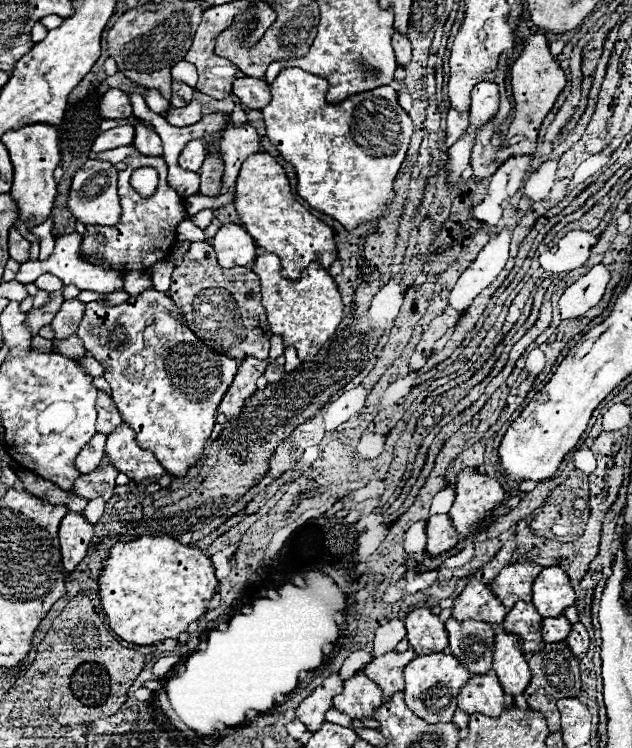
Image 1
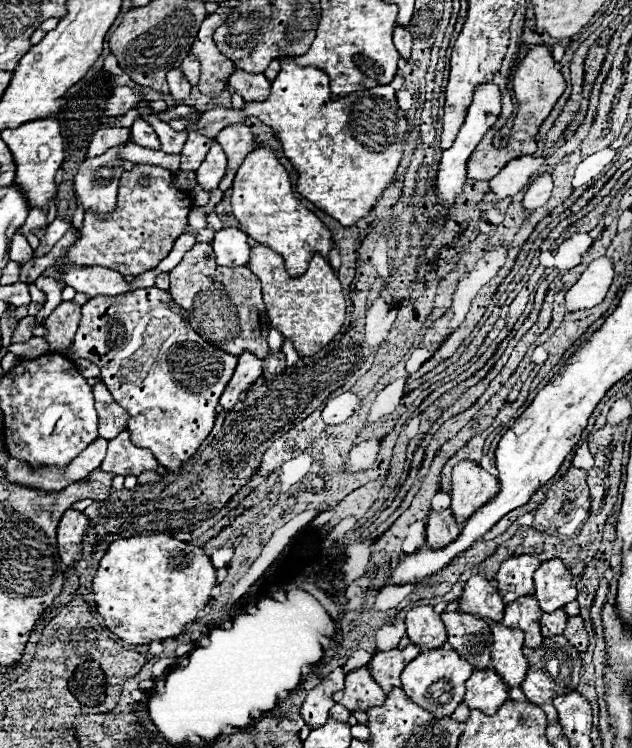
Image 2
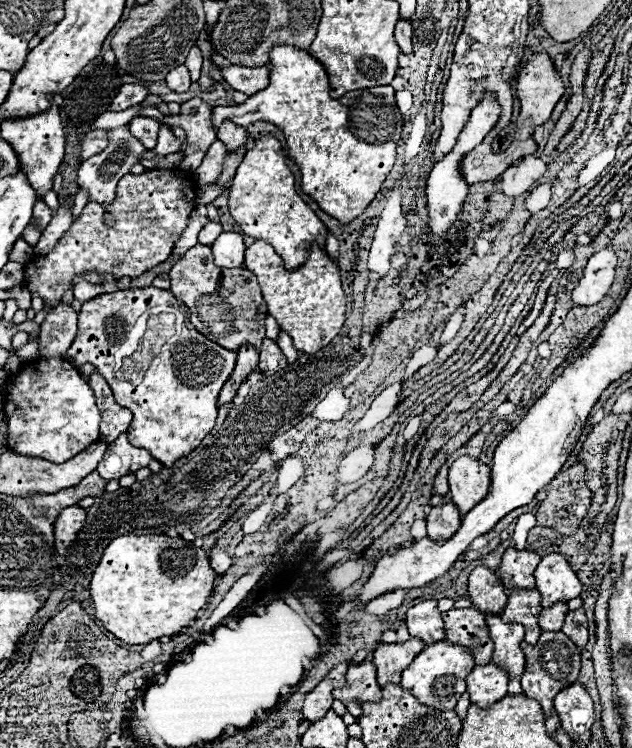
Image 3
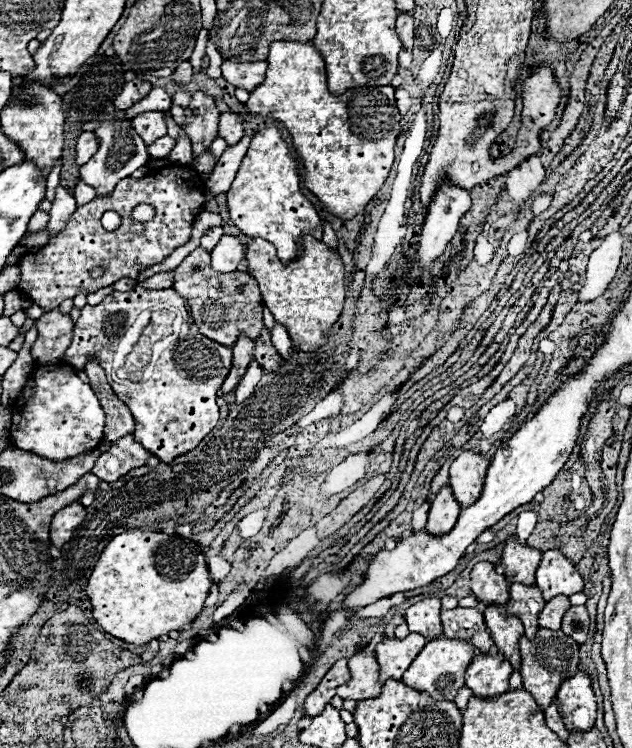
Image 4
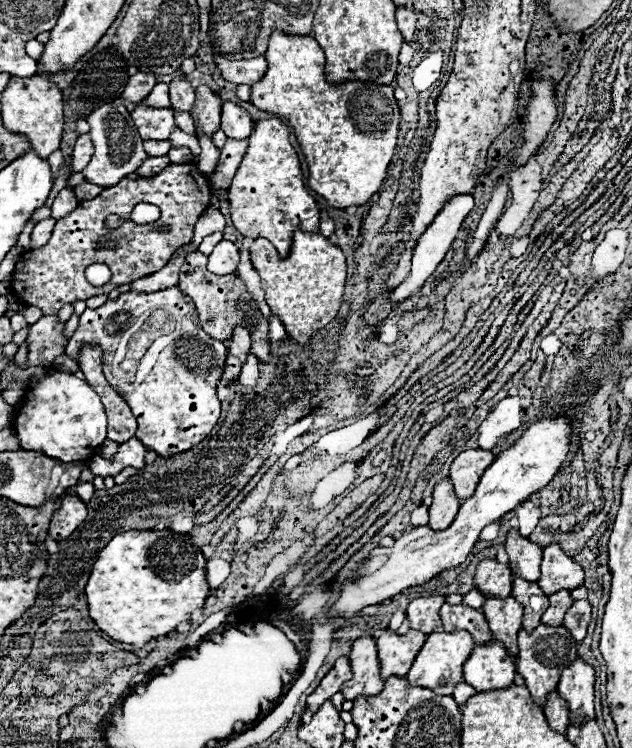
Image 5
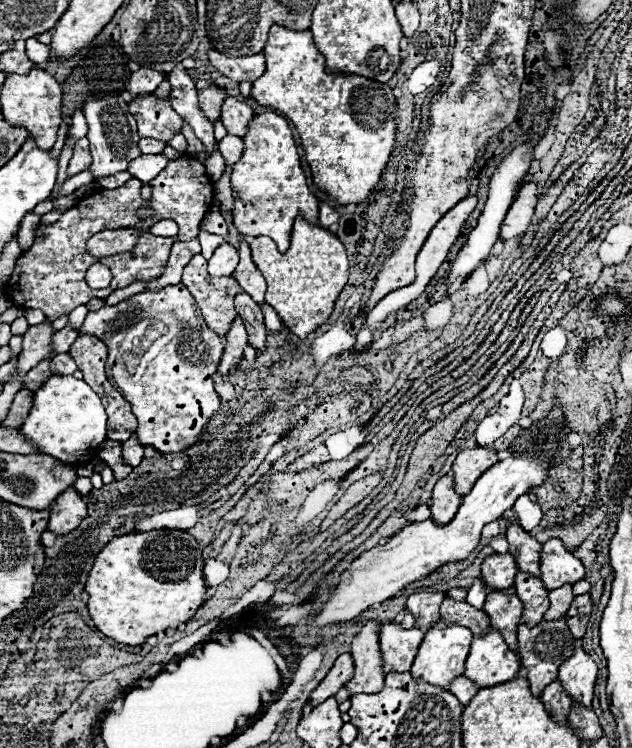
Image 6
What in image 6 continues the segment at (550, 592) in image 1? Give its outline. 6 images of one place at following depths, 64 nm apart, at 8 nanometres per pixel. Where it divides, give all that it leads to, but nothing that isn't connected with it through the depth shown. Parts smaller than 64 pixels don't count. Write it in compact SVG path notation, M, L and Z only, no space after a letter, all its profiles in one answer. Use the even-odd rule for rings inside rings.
M550 538L546 544L542 544L540 570L540 580L544 582L546 590L556 590L564 584L576 584L584 578L582 562L574 558L558 538Z

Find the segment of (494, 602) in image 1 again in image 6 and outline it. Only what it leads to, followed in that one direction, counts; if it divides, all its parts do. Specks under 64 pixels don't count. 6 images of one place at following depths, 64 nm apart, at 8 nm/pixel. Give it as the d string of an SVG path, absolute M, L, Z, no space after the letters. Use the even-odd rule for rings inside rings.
M492 554L482 562L482 582L486 584L488 590L500 590L506 592L506 588L512 588L514 584L514 576L516 576L518 568L516 568L516 560L514 556L506 554Z

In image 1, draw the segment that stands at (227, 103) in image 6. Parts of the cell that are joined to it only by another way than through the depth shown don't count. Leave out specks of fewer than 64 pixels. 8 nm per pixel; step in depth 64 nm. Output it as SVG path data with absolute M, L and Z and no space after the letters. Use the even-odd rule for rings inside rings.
M244 126L244 128L228 128L224 132L224 138L220 142L220 154L226 166L224 178L222 178L224 190L236 184L238 172L242 168L242 160L246 160L256 152L260 152L260 136L256 128Z

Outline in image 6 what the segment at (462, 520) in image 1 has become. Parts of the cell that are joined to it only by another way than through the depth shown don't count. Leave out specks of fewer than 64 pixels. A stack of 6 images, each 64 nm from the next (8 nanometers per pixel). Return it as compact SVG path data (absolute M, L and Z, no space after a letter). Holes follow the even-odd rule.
M464 448L458 458L452 464L452 474L454 474L454 488L460 496L466 496L478 476L486 472L486 468L492 468L498 460L496 450L492 448Z

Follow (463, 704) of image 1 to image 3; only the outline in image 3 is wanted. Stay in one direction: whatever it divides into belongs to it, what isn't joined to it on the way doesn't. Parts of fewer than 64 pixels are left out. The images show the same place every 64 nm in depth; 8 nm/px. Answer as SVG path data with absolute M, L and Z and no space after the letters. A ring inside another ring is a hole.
M494 662L486 666L476 666L466 678L470 702L478 708L490 708L494 702L508 694L508 676Z

